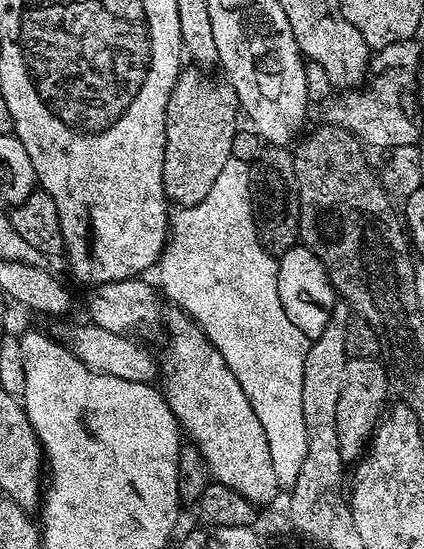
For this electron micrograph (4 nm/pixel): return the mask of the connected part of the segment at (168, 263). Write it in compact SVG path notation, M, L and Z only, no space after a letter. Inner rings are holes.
M230 157L220 171L216 184L195 206L184 206L173 215L166 249L156 263L161 293L172 298L198 326L226 361L226 367L240 382L252 412L260 420L268 448L274 456L274 471L282 480L293 480L300 472L304 452L308 452L308 436L304 428L304 360L310 342L288 320L278 295L278 258L269 254L258 238L254 223L254 205L250 202L251 163Z

